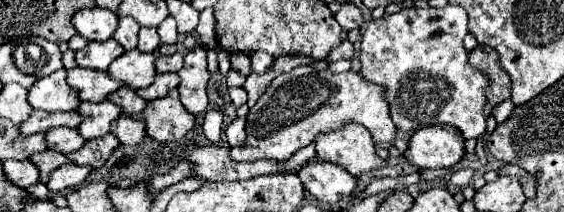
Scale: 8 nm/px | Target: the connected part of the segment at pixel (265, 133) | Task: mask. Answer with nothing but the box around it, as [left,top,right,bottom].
[230,65,396,161]

